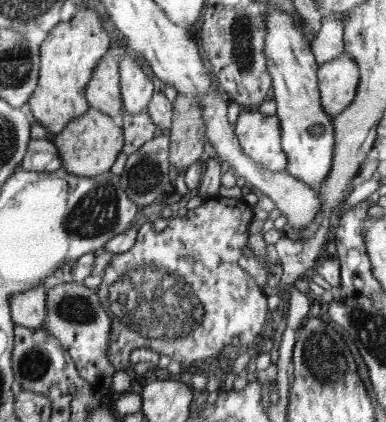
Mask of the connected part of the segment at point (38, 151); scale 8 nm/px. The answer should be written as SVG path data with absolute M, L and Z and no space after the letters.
M32 139L21 168L23 171L48 171L54 173L63 167L60 153L52 141Z

